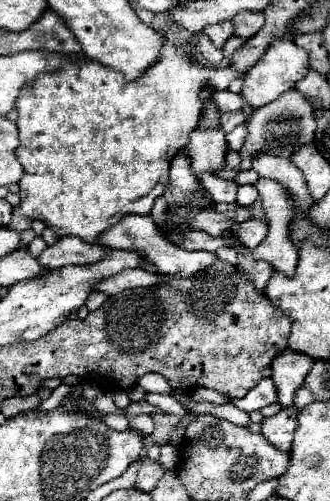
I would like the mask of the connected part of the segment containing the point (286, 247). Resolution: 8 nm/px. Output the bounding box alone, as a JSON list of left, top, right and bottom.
[251,178,297,276]

